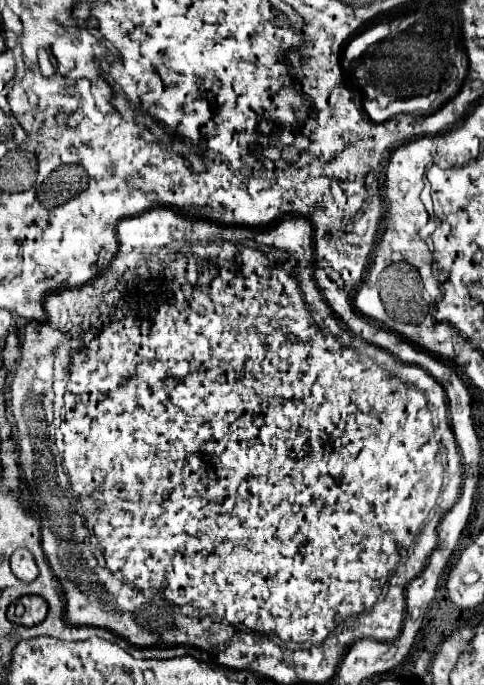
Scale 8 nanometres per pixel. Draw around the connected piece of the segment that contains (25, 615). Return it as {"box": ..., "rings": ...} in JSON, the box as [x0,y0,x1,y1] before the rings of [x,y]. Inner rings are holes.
{"box":[7,596,47,626],"rings":[[[21,596],[17,604],[9,606],[7,618],[11,622],[17,622],[23,626],[35,626],[43,622],[43,618],[47,616],[47,602],[41,596]],[[17,604],[21,604],[23,610]]]}

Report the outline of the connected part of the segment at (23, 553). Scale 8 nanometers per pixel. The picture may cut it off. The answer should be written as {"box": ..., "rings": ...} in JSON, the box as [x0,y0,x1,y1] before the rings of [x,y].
{"box":[11,548,37,582],"rings":[[[25,548],[13,552],[11,570],[23,582],[33,582],[37,578],[37,564],[33,560],[33,554],[29,550],[25,550]]]}

